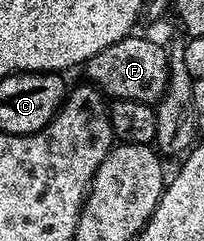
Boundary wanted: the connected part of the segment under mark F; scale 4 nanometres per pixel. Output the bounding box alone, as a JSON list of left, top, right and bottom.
[85,35,168,102]

